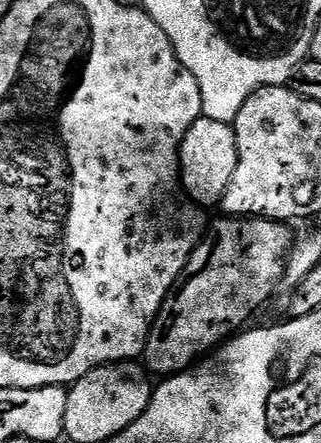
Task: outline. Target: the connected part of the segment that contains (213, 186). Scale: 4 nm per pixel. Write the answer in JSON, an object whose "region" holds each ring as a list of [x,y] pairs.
{"region":[[[205,117],[196,120],[192,129],[188,129],[178,151],[182,190],[198,204],[199,208],[217,208],[228,189],[228,181],[232,181],[232,173],[236,173],[237,160],[236,137],[231,124],[212,121]]]}

